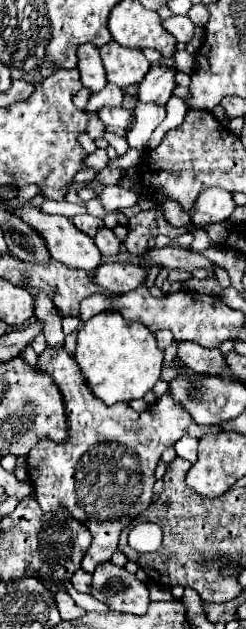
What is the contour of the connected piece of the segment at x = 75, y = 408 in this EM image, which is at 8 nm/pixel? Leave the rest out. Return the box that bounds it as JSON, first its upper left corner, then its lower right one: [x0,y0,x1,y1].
[27,347,219,573]

